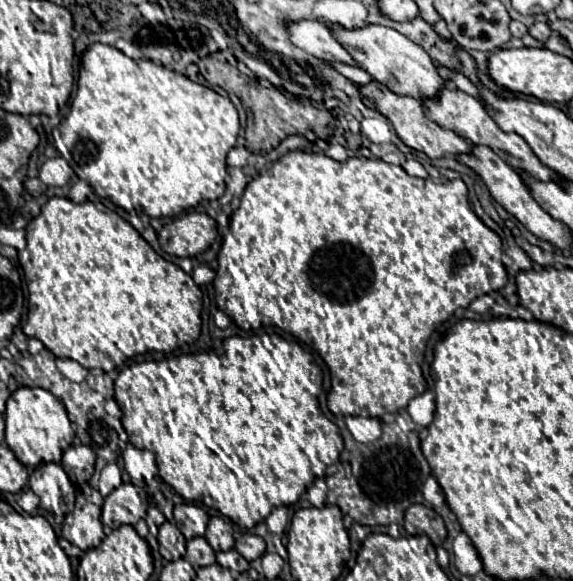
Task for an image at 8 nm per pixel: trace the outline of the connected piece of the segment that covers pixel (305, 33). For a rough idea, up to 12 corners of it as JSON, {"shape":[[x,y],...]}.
{"shape":[[289,24],[295,46],[319,60],[357,66],[329,26]]}

